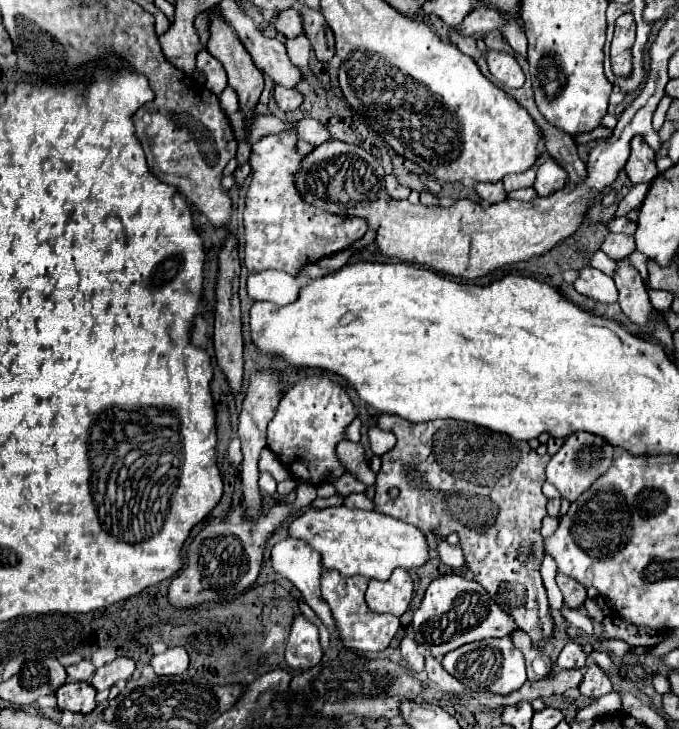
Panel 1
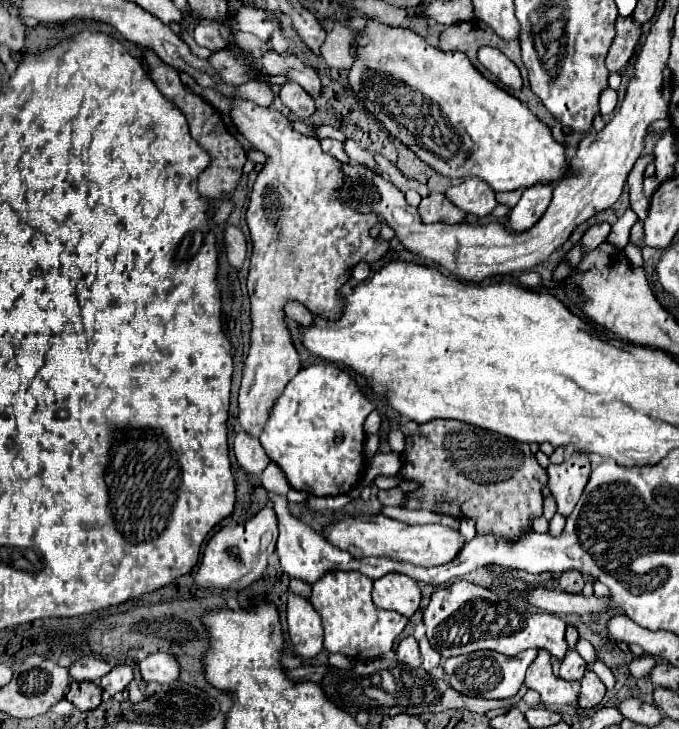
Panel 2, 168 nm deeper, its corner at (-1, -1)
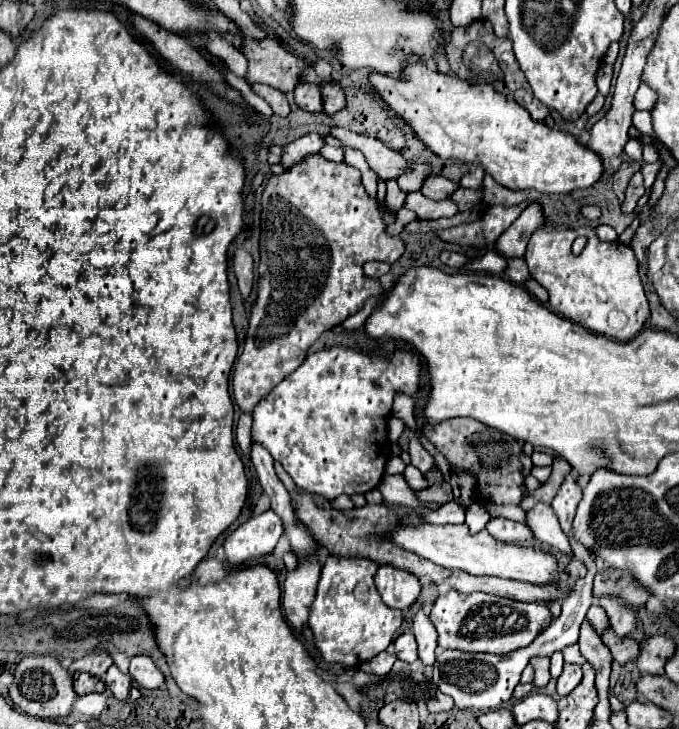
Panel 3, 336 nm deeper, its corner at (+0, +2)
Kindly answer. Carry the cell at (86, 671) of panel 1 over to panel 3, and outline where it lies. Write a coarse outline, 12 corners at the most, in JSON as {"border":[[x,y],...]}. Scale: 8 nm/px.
{"border":[[95,650],[79,658],[73,672],[89,672],[101,678],[113,658]]}

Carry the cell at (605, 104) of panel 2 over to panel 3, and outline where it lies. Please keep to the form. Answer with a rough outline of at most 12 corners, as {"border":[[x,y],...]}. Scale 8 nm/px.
{"border":[[601,64],[597,72],[597,88],[609,94],[613,66]]}

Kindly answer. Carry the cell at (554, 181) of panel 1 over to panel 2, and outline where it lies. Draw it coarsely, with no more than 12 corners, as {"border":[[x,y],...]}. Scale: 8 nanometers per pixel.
{"border":[[554,185],[528,187],[510,211],[514,231],[530,229],[548,209]]}

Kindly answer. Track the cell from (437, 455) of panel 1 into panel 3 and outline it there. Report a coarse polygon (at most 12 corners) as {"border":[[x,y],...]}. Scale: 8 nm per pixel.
{"border":[[473,418],[423,434],[477,476],[477,496],[519,504],[521,444]]}

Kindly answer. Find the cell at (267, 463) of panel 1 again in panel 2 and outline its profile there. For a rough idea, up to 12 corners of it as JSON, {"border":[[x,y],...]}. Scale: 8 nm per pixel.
{"border":[[244,431],[234,439],[238,465],[258,475],[270,463],[258,439]]}

